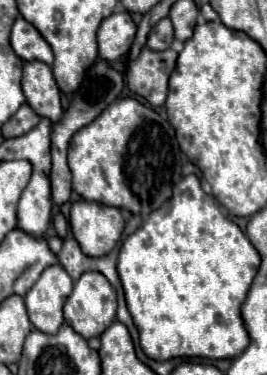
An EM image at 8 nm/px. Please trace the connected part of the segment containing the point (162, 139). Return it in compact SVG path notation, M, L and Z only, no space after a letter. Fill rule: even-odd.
M134 97L110 103L94 123L74 133L68 147L72 189L76 189L78 195L86 201L98 201L144 215L172 197L170 187L180 181L182 163L184 155L174 137L174 127L168 119Z

